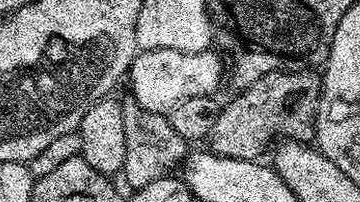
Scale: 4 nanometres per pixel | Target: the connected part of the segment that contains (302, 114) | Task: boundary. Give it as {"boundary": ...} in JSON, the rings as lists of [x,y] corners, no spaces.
{"boundary":[[[312,69],[271,71],[263,75],[220,107],[207,139],[210,151],[223,157],[256,161],[277,141],[286,139],[310,143],[315,136],[315,116],[321,84],[322,77]]]}

